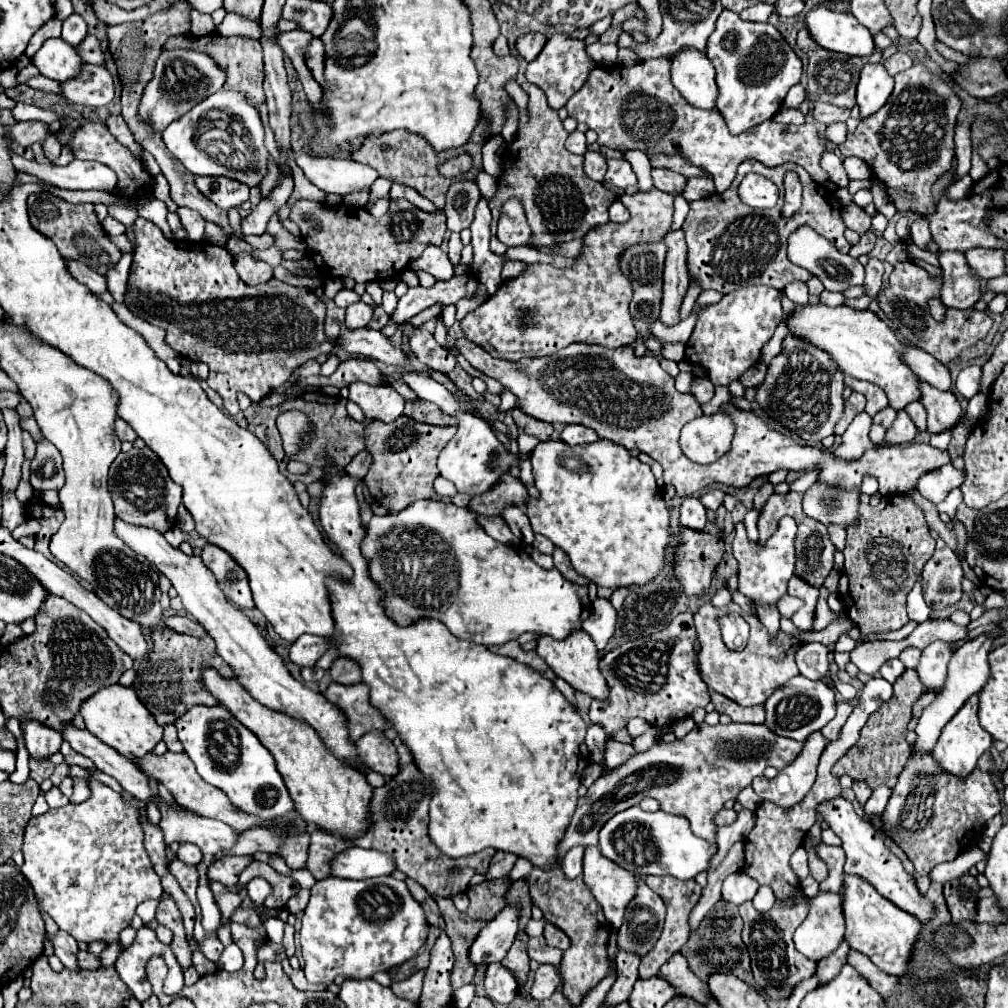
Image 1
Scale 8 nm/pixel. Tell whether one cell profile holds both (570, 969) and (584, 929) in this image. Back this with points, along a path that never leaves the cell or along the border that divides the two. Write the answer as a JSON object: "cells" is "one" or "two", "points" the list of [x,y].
{"cells":"one","points":[[579,950]]}

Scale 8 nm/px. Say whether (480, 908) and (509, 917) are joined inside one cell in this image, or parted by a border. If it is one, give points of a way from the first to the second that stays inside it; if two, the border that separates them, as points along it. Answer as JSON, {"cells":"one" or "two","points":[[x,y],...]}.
{"cells":"two","points":[[471,947],[481,929],[484,929],[485,925],[490,923],[495,918],[495,915],[507,905]]}

